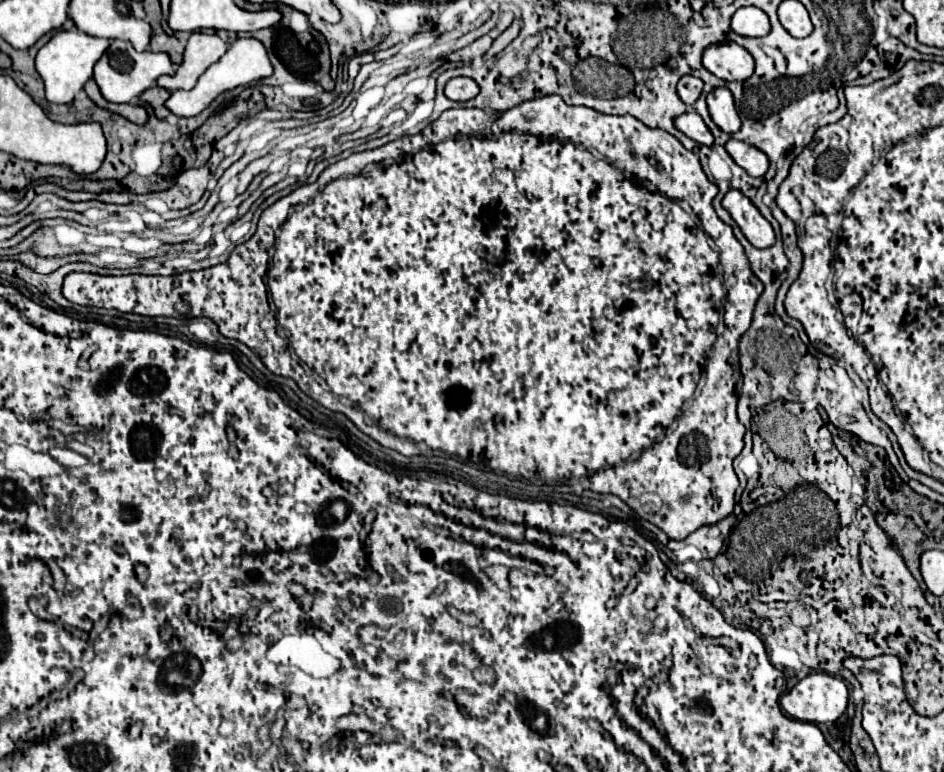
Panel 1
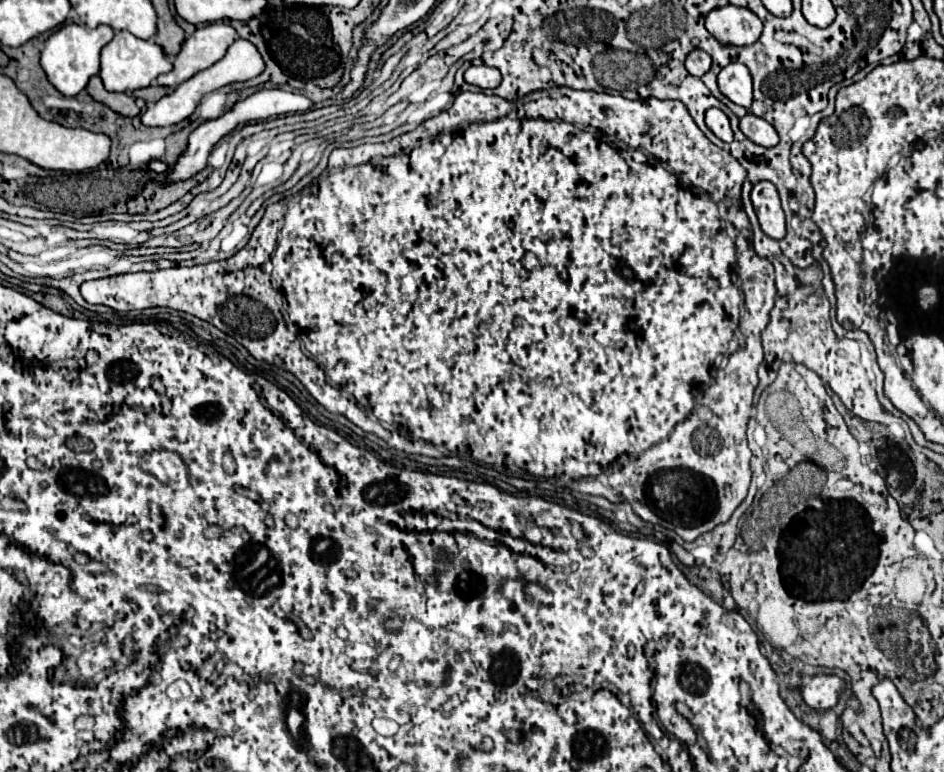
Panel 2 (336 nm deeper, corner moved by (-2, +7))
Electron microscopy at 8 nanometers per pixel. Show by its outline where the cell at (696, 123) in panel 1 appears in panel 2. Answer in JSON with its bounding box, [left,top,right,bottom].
[705,109,733,141]

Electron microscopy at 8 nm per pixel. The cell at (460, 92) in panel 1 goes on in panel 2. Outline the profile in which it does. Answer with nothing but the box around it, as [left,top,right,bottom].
[465,65,501,89]

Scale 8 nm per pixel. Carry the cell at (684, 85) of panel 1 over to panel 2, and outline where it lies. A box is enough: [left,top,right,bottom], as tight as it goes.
[685,49,711,77]

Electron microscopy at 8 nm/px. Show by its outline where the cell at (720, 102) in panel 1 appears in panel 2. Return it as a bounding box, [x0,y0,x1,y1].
[717,63,753,109]

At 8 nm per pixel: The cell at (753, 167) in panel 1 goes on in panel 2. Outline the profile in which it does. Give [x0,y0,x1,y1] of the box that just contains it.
[739,113,779,147]

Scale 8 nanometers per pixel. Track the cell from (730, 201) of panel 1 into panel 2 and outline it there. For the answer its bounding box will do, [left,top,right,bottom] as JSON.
[751,181,785,239]

